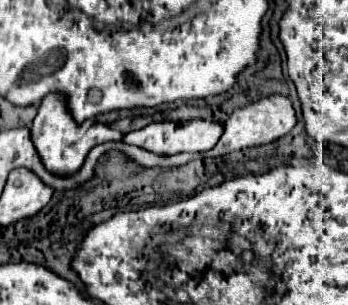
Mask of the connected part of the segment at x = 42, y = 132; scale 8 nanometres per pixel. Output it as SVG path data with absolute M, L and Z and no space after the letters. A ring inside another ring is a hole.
M48 94L38 108L34 124L30 126L30 138L34 142L34 148L38 150L38 156L42 158L42 164L48 170L52 170L52 174L66 176L66 174L76 174L82 168L86 154L94 146L102 142L118 142L122 140L122 134L96 120L86 120L82 124L76 124L72 116L66 112L66 102L62 102L62 96Z

